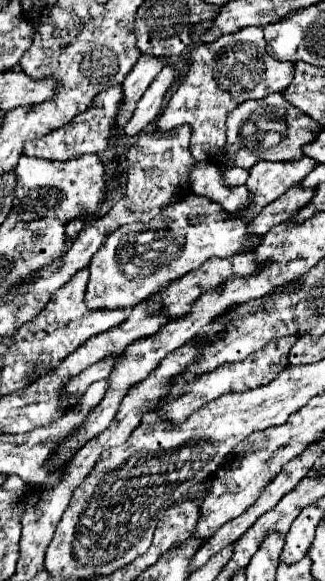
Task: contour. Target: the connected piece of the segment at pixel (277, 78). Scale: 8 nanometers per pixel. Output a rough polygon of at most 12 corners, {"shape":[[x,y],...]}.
{"shape":[[261,28],[187,54],[155,130],[191,128],[191,154],[223,150],[225,120],[285,90],[293,62]]}

